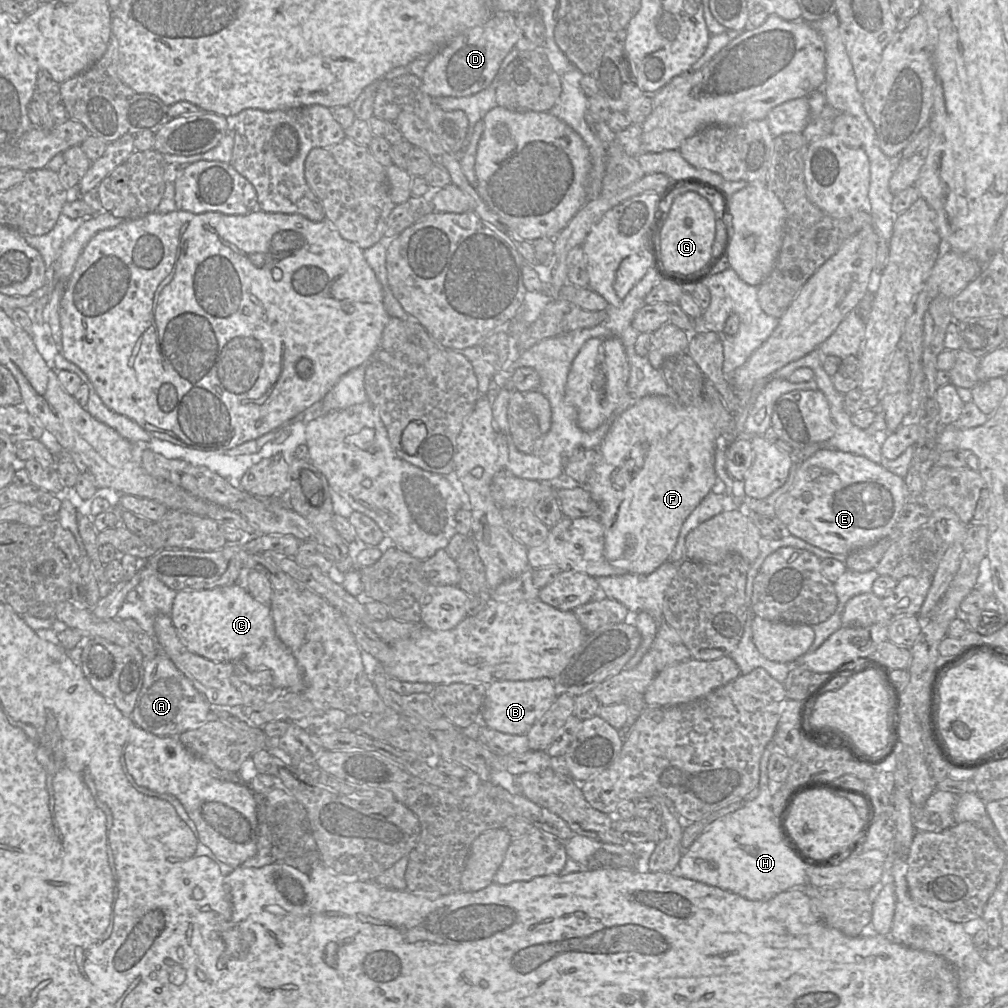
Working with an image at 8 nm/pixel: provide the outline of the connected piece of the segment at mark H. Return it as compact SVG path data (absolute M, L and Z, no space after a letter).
M774 740L770 741L760 760L758 787L742 799L747 804L712 822L691 846L684 850L679 862L682 877L721 888L749 900L768 900L781 892L810 885L807 882L807 867L784 844L777 825L777 817L772 810L768 762L770 756L777 751L779 749Z

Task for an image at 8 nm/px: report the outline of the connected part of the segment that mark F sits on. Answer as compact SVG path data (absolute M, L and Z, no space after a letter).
M673 392L669 396L645 396L627 408L614 420L608 433L598 447L602 454L601 464L597 465L591 472L585 485L579 485L590 493L593 500L601 508L599 520L604 527L604 551L606 558L612 565L625 569L628 573L648 575L667 562L677 543L683 523L706 495L712 491L717 482L717 475L714 468L716 440L716 429L711 423L711 406L705 398L699 405L690 406L680 403L677 395Z

